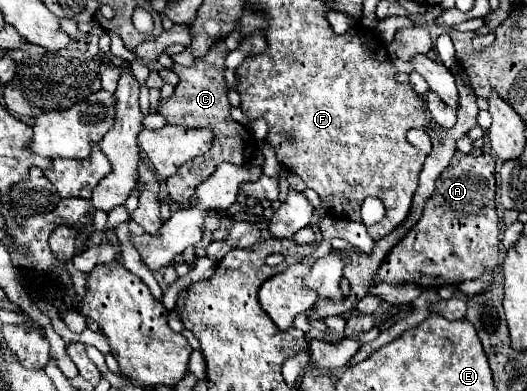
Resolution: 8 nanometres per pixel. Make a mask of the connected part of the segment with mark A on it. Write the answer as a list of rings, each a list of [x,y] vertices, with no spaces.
[[[457,151],[451,165],[437,179],[435,193],[427,199],[423,217],[413,229],[391,249],[377,271],[375,283],[417,283],[421,287],[457,285],[467,279],[479,279],[497,267],[499,259],[499,217],[495,211],[495,159],[487,153],[473,155]]]

